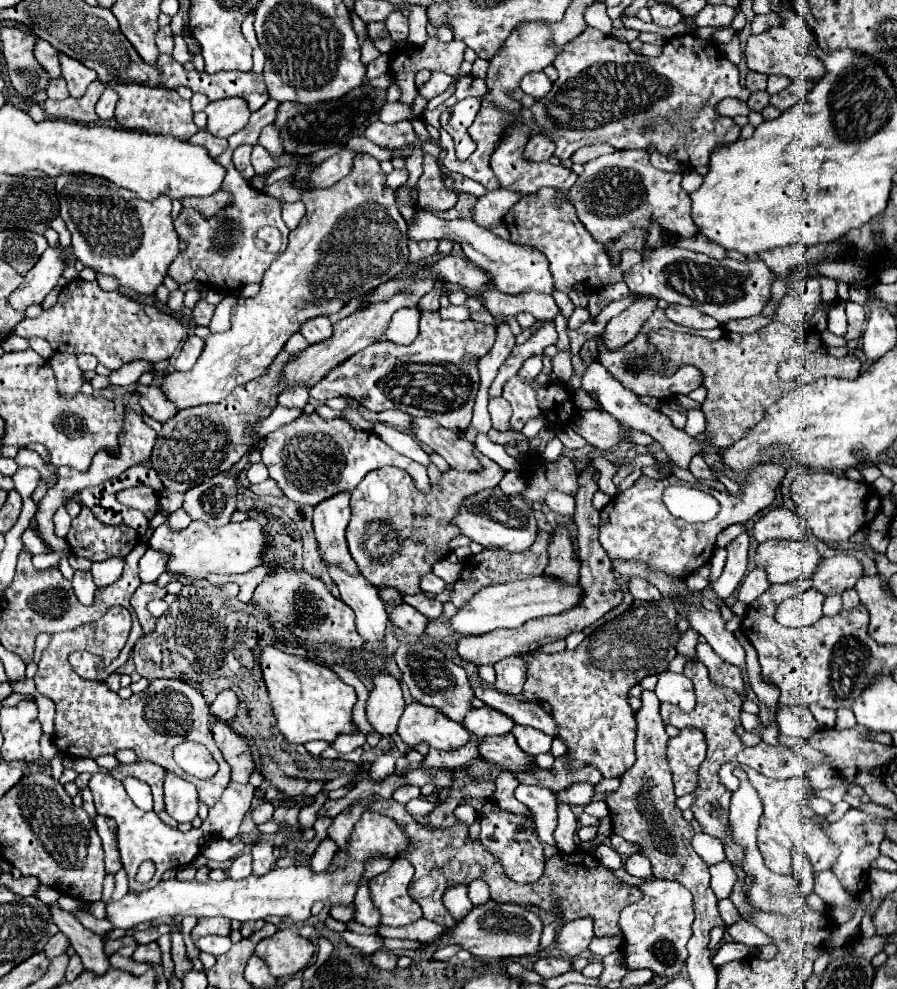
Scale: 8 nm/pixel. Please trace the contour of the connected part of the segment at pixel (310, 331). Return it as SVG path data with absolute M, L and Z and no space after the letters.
M316 316L316 318L306 320L300 326L300 334L310 344L316 344L316 342L322 342L322 340L326 340L326 338L332 336L332 324L330 324L330 320L326 316Z

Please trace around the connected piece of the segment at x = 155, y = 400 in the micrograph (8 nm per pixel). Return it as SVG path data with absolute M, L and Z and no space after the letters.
M138 384L138 392L140 392L140 406L142 406L146 416L150 416L150 418L154 418L158 422L166 422L168 418L176 416L176 412L178 412L176 404L172 404L172 400L164 398L166 394L162 394L160 388L140 386Z

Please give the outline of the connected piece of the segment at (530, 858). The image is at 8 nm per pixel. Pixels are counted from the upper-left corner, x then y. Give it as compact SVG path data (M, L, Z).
M494 802L484 804L482 812L482 830L480 830L480 840L484 842L484 846L498 856L500 864L504 866L504 872L510 880L518 882L518 884L532 884L538 882L544 876L544 846L538 840L538 836L534 834L534 822L532 818L526 816L516 816L510 814L506 810L500 810Z

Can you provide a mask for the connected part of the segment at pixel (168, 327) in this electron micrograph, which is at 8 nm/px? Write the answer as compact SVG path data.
M82 278L66 284L52 310L42 312L34 320L18 322L10 334L30 338L44 338L54 352L78 356L82 352L94 354L98 362L110 370L118 370L130 360L160 362L168 360L184 338L184 326L172 314L160 312L156 306L136 302L120 292L106 292L98 282L86 282Z

